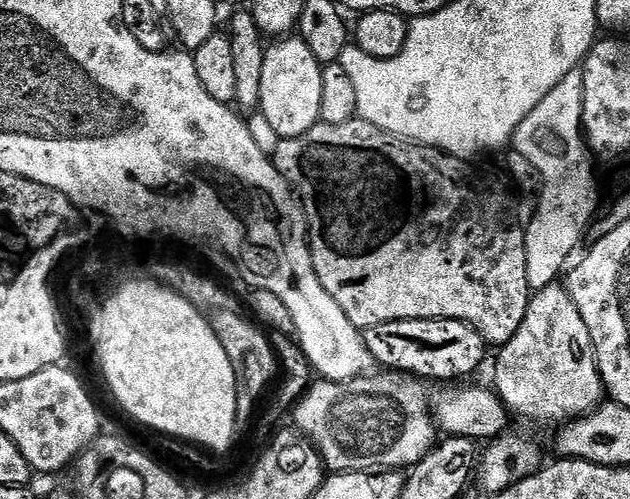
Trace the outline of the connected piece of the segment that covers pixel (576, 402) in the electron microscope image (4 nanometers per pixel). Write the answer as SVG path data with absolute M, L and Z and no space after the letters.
M556 282L538 289L532 295L531 301L527 304L527 313L521 322L521 326L517 330L517 334L513 334L513 338L509 338L509 342L502 345L498 349L499 357L495 360L495 384L493 383L494 391L499 393L499 398L506 406L508 413L520 416L523 420L532 420L535 424L555 424L554 426L562 426L577 416L582 416L591 411L592 408L599 407L605 396L603 381L599 378L599 363L595 361L595 347L591 341L589 330L585 326L585 318L581 318L581 314L575 305L575 299L567 293L566 287L562 283Z

